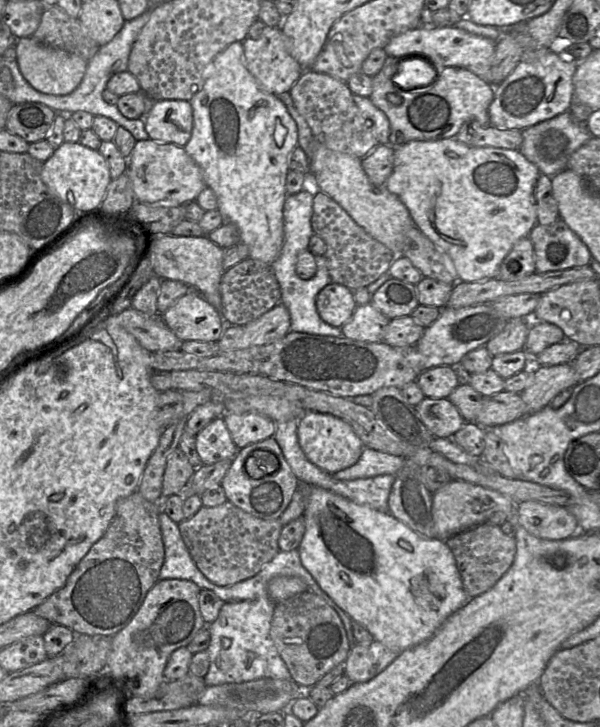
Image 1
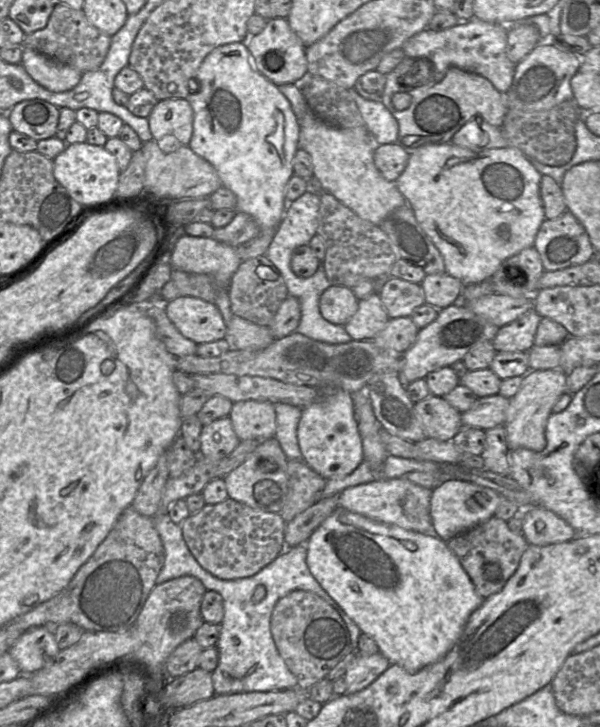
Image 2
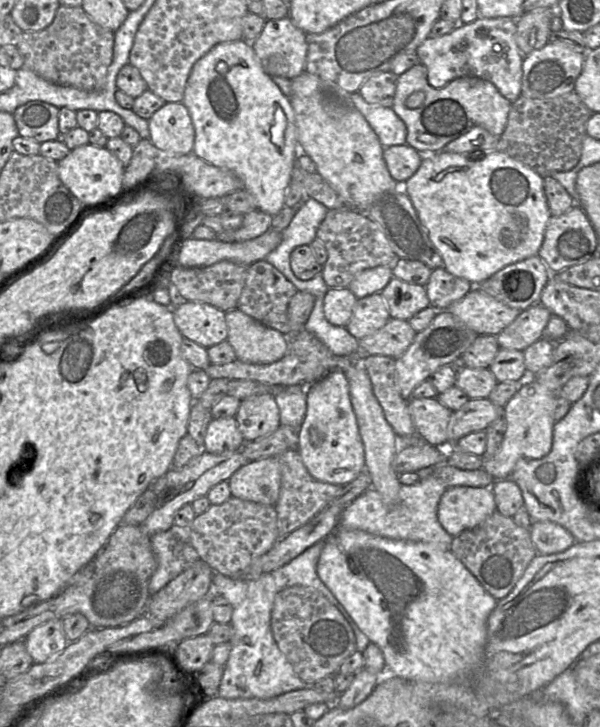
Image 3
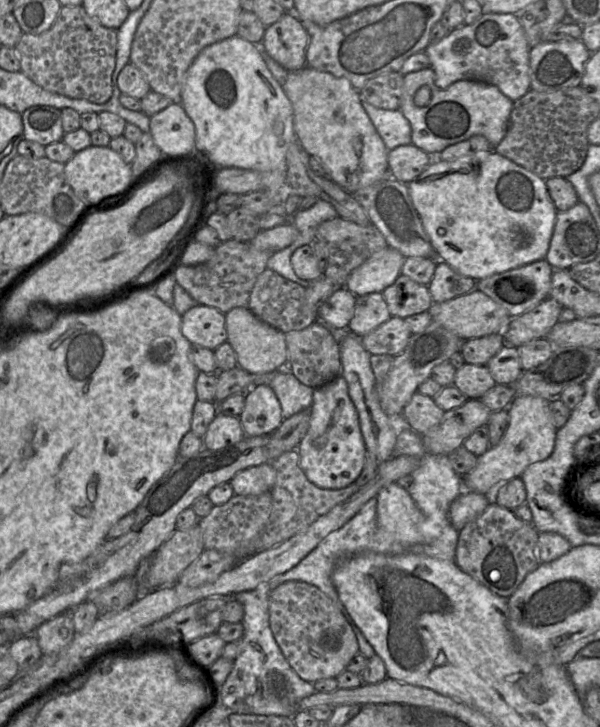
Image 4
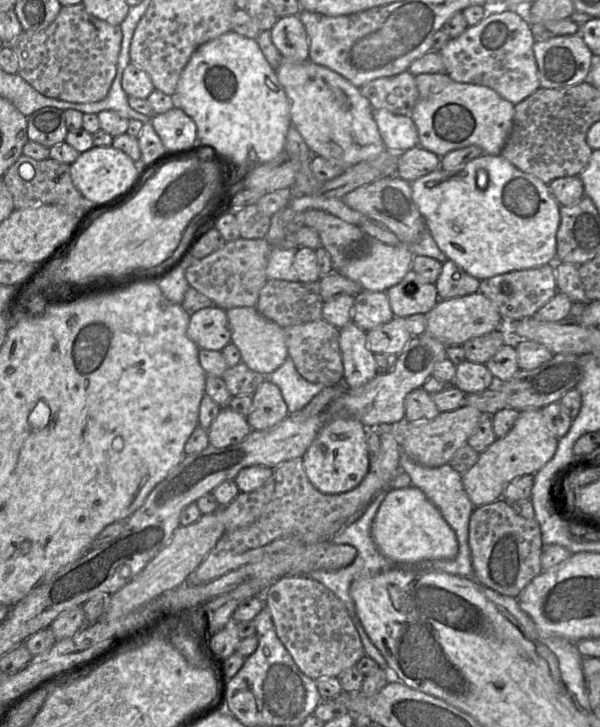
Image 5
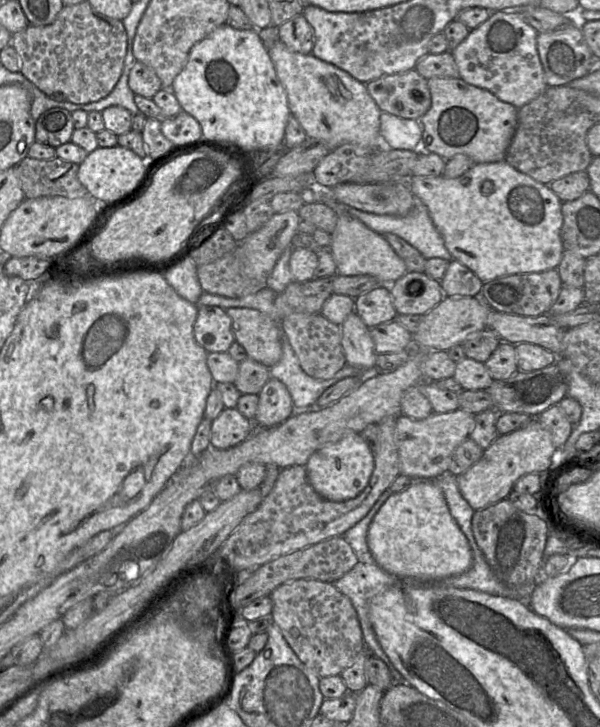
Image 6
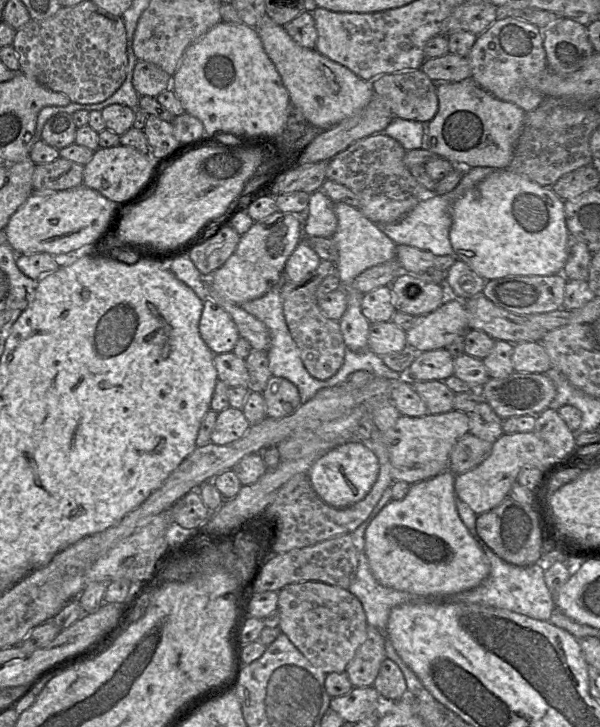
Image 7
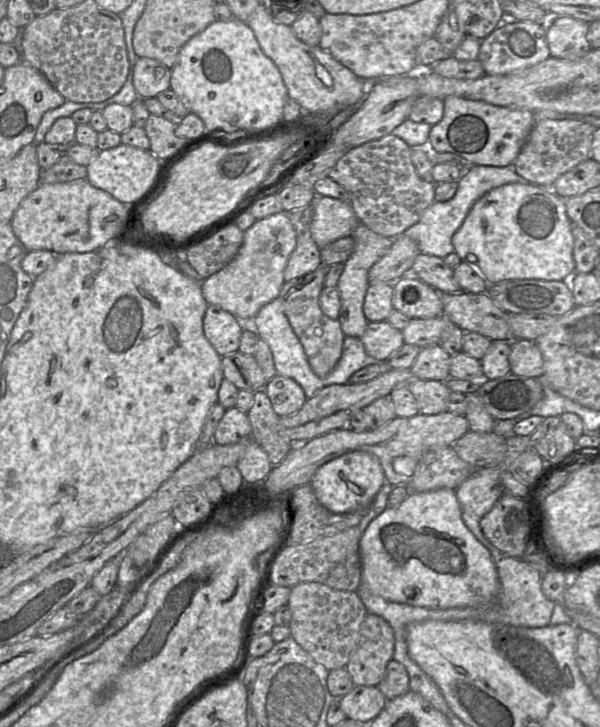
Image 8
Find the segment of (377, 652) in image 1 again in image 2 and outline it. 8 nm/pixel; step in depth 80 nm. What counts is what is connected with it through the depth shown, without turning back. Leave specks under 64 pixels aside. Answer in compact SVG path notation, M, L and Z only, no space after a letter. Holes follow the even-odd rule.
M358 652L356 657L345 673L346 692L354 694L369 686L390 666L390 661L380 652L372 655L361 655Z

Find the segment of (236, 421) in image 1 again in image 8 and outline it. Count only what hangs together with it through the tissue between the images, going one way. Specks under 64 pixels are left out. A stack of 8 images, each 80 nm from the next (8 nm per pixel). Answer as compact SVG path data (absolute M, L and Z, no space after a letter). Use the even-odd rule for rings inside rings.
M278 374L267 382L264 390L280 417L296 413L307 400L303 388L294 379Z

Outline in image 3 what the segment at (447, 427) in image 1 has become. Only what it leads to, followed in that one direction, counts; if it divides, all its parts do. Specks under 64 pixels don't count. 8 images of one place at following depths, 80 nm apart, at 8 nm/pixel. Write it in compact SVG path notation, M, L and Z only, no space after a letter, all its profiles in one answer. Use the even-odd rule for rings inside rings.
M437 397L411 398L408 406L416 435L431 445L446 448L452 411L441 404Z

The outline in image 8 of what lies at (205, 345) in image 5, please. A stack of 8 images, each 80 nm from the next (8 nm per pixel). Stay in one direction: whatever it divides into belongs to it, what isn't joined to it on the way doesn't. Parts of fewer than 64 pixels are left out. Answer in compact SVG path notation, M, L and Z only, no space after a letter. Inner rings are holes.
M209 304L203 318L203 331L221 357L238 351L242 327L239 320L228 311Z

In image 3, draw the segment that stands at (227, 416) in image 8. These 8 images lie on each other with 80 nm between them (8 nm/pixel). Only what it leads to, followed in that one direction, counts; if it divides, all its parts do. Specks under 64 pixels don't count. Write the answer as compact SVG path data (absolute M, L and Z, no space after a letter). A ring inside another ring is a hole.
M234 417L213 418L209 423L202 450L211 454L236 451L245 443Z

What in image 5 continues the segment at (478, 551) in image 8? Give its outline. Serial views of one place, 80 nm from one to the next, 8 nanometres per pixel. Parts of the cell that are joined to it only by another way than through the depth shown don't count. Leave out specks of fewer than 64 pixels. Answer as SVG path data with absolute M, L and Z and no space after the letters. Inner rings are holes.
M412 485L386 492L372 523L371 536L378 551L395 566L413 566L432 559L449 560L458 554L454 530L424 492Z

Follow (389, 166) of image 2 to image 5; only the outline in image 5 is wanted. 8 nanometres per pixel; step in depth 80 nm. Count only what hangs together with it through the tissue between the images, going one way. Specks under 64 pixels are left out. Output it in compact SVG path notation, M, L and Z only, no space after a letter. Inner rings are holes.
M420 146L399 152L396 176L411 183L440 168L440 159L435 153Z

